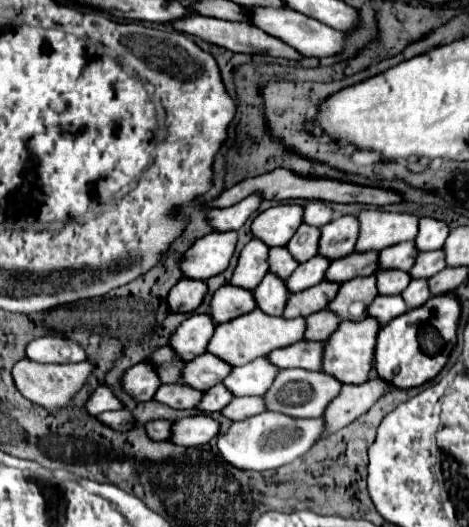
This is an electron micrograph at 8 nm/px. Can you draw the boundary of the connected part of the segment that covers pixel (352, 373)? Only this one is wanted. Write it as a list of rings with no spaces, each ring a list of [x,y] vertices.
[[[365,318],[361,322],[339,322],[339,328],[327,338],[325,346],[323,346],[323,372],[337,378],[341,384],[363,384],[369,380],[369,372],[373,370],[373,352],[375,352],[375,340],[377,340],[377,332],[379,332],[379,324],[377,320]]]

